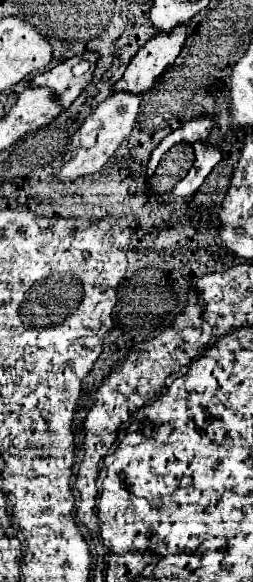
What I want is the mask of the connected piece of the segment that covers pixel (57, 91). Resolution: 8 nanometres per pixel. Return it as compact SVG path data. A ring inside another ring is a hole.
M94 52L78 54L78 56L74 56L74 58L58 64L56 68L34 76L28 86L30 88L36 88L36 86L38 88L50 88L54 92L54 102L60 108L68 108L72 104L72 100L78 98L80 92L86 88L86 84L92 80L94 66L96 66L96 58L98 56ZM82 60L88 60L90 62L90 70L86 74L82 74L80 78L76 78L76 76L72 76L72 66L76 66Z

